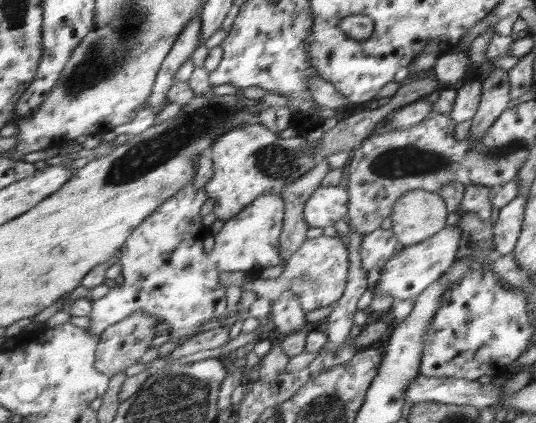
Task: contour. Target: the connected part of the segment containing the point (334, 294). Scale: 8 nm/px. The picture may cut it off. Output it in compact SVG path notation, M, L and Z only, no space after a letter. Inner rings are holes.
M324 235L316 239L307 239L283 263L284 269L279 277L275 279L259 277L253 280L247 278L241 289L255 292L259 298L262 296L271 301L277 300L283 293L292 292L304 311L311 312L318 308L335 305L343 296L348 283L348 272L351 270L349 260L347 259L347 249L339 239Z

